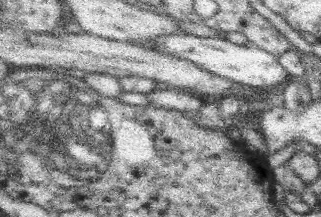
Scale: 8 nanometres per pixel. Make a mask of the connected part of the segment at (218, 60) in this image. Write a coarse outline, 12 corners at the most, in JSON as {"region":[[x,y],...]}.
{"region":[[161,35],[151,49],[270,90],[291,77],[277,55],[218,35]]}

